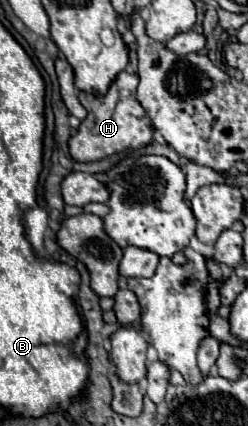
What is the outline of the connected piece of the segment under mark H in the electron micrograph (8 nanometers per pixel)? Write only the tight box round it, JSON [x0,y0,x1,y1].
[70,71,154,161]

